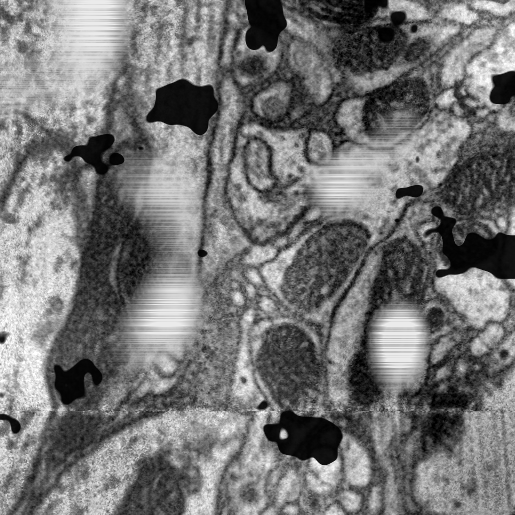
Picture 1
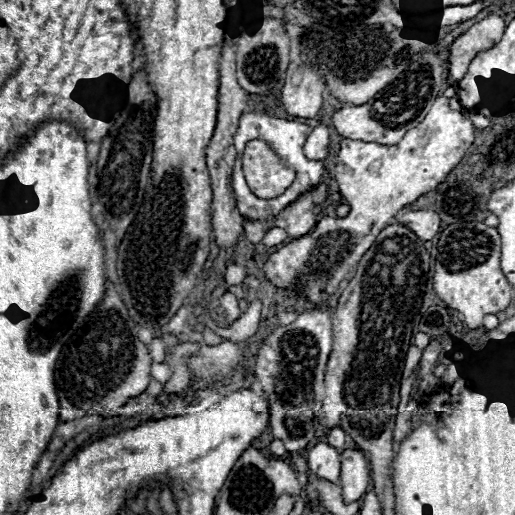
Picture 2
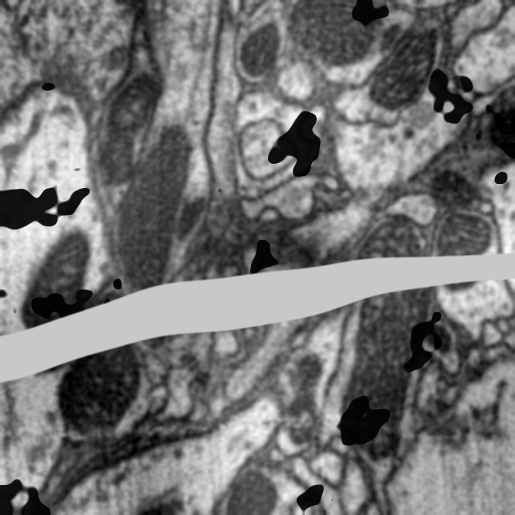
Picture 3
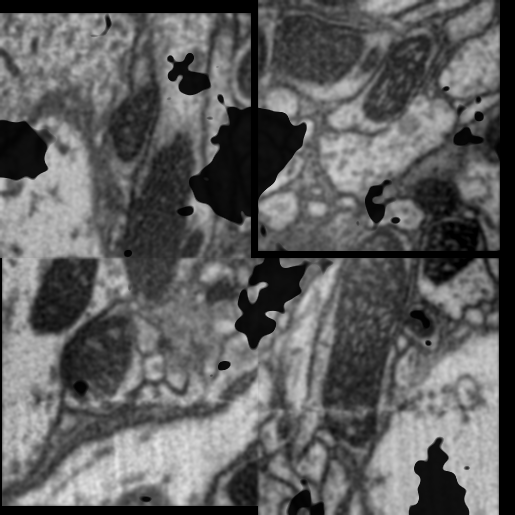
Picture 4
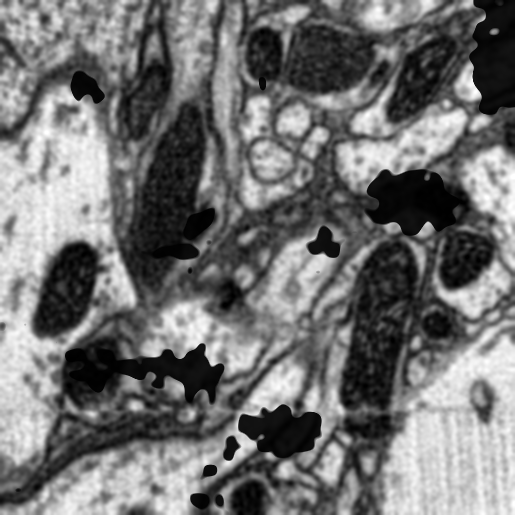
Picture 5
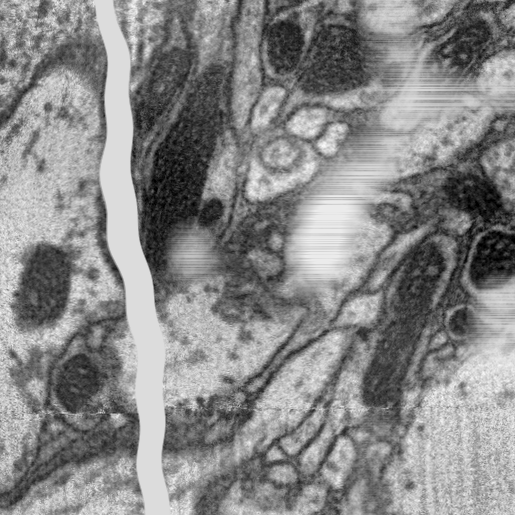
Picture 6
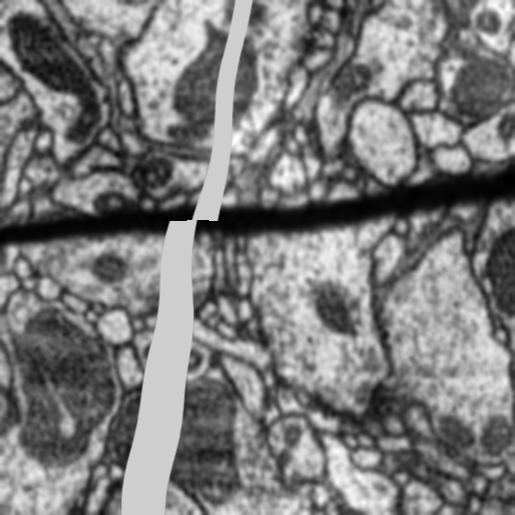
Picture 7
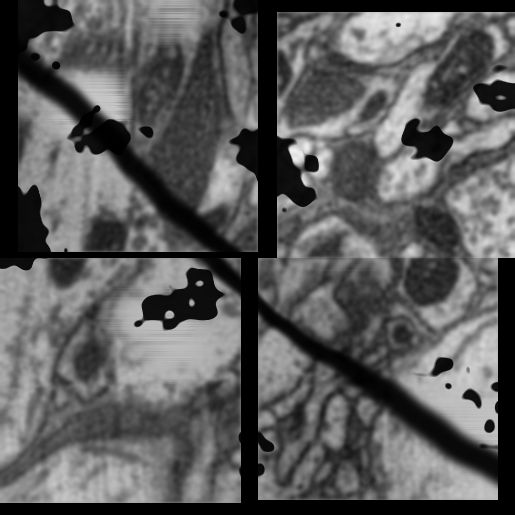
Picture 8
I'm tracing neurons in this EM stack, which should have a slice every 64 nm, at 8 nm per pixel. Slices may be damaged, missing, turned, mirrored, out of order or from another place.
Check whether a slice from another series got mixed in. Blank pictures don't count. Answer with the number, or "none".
7

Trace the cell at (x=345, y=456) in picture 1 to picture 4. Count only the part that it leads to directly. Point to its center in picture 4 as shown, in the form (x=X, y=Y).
(x=336, y=488)

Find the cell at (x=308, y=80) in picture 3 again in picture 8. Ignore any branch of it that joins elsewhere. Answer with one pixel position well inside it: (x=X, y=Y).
(x=297, y=152)

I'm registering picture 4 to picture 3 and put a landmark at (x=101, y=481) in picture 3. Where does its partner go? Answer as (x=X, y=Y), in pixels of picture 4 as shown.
(x=98, y=448)

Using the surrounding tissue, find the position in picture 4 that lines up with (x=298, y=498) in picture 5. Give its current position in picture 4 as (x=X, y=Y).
(x=282, y=498)

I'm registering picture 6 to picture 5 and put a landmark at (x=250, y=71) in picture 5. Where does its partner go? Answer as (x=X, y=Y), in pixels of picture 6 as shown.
(x=269, y=67)

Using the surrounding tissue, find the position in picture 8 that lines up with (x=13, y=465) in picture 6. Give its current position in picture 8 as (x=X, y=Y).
(x=15, y=441)

